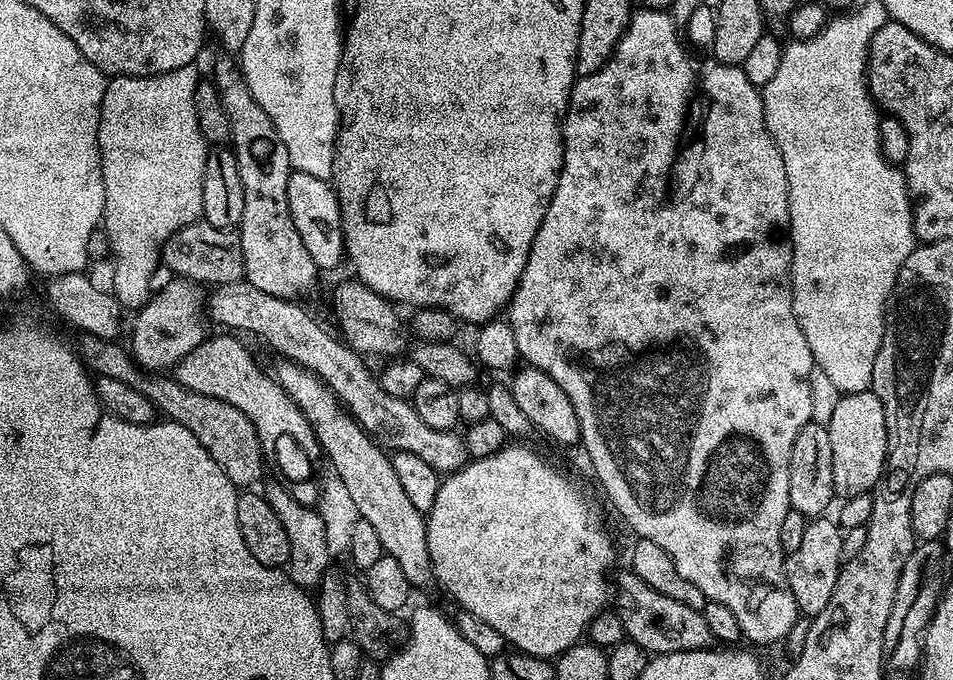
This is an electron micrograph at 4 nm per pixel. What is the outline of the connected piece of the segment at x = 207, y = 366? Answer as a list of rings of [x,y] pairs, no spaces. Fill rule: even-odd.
[[[220,334],[224,336],[209,335],[197,348],[190,350],[190,354],[186,354],[186,358],[181,360],[174,369],[174,379],[184,388],[194,390],[198,394],[206,394],[210,398],[218,398],[222,402],[230,402],[230,406],[234,406],[246,414],[246,418],[250,418],[250,422],[254,422],[254,430],[258,434],[258,442],[260,448],[267,450],[270,448],[270,442],[276,436],[286,436],[292,438],[296,434],[296,440],[304,446],[304,454],[310,454],[317,461],[321,459],[322,449],[319,442],[316,440],[314,430],[310,426],[310,422],[302,414],[302,410],[298,410],[298,406],[289,398],[279,384],[271,375],[263,376],[260,373],[260,368],[256,365],[256,360],[252,357],[252,352],[243,344],[240,339],[232,334]]]

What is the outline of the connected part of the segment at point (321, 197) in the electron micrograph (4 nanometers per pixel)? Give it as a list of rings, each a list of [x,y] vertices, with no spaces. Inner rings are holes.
[[[292,171],[286,182],[286,198],[290,202],[290,218],[294,218],[294,230],[302,234],[302,246],[306,246],[317,269],[336,268],[345,259],[344,231],[340,217],[340,200],[329,181],[314,178],[314,174]]]

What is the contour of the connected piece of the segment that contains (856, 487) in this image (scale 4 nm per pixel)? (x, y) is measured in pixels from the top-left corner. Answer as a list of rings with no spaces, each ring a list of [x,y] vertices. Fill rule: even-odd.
[[[871,390],[841,395],[827,430],[830,434],[836,496],[848,500],[856,495],[871,493],[884,473],[884,463],[888,457],[888,435],[882,402],[878,402]]]

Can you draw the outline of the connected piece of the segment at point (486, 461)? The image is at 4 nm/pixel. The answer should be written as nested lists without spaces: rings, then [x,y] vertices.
[[[512,442],[495,452],[493,456],[487,456],[481,460],[469,459],[463,468],[456,472],[447,473],[441,479],[438,498],[434,498],[434,506],[426,514],[428,526],[428,549],[432,559],[432,571],[435,583],[441,584],[454,599],[460,603],[463,611],[471,614],[475,620],[480,620],[486,626],[494,626],[498,634],[515,651],[525,652],[531,656],[542,656],[555,658],[567,648],[573,648],[575,644],[581,643],[586,629],[592,623],[592,619],[605,611],[604,599],[609,599],[610,584],[604,581],[604,571],[612,564],[616,556],[616,548],[612,545],[610,537],[604,533],[600,524],[592,525],[592,512],[580,493],[580,488],[568,476],[563,476],[556,468],[551,468],[538,453],[532,448],[527,448],[524,442]]]

